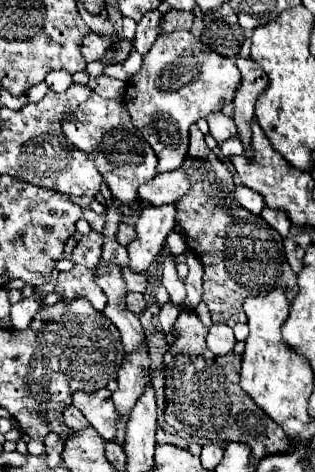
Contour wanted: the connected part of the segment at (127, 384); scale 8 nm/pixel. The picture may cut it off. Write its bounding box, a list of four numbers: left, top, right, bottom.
[113,342,151,444]

